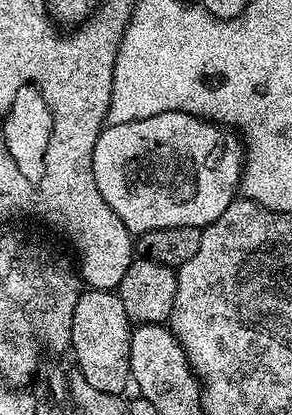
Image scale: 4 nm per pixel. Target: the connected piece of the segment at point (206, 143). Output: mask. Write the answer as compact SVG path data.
M179 111L156 113L156 117L144 117L140 121L128 121L124 125L107 125L102 128L102 132L98 135L96 149L92 153L92 173L96 177L96 189L100 189L100 197L104 197L104 201L108 201L112 213L116 213L116 217L120 217L120 221L124 221L124 225L135 236L142 235L148 229L164 229L172 225L184 225L187 223L188 219L186 215L182 215L181 205L170 200L170 174L177 167L202 167L198 171L198 219L196 218L196 223L197 226L203 228L212 221L216 221L216 217L220 217L220 213L224 213L224 209L228 209L228 205L239 194L243 166L244 144L233 130L227 129L209 119L199 119L197 115L189 115Z

